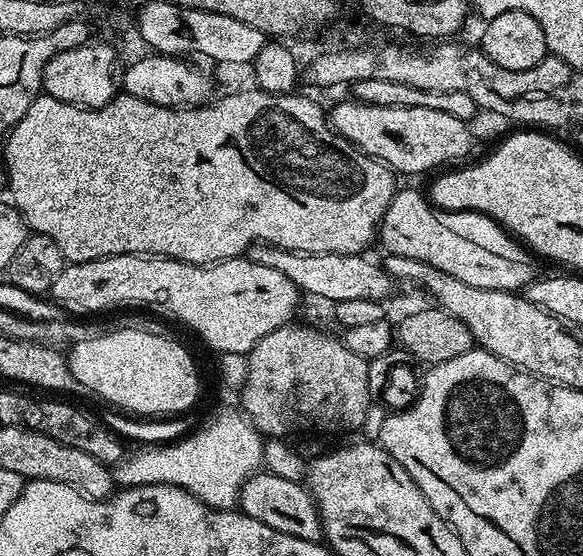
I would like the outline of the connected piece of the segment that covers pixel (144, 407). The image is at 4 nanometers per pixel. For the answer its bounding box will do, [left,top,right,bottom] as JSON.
[66,325,199,417]

